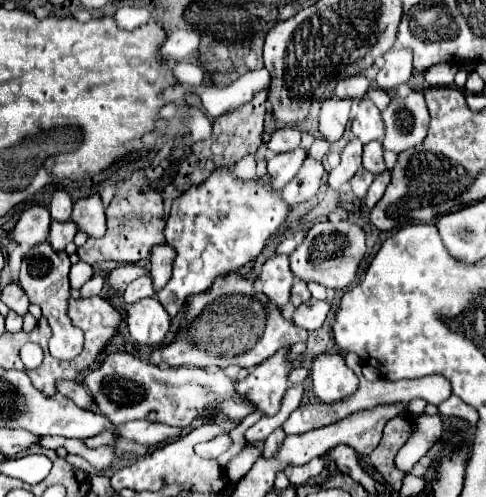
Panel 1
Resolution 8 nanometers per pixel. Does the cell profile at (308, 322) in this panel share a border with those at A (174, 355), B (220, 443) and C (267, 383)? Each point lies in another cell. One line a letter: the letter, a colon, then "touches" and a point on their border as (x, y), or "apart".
A: touches (298, 326)
B: apart
C: apart

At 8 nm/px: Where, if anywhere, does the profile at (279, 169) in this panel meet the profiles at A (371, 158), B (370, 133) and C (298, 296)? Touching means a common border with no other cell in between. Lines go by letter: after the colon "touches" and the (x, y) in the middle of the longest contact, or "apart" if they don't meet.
A: apart
B: apart
C: apart

